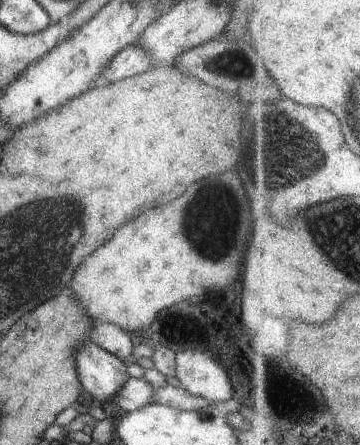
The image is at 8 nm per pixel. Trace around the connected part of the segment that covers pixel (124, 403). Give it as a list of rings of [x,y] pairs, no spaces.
[[[128,377],[126,382],[123,382],[117,396],[109,402],[124,412],[138,410],[150,403],[156,403],[153,402],[153,388],[144,378]]]

